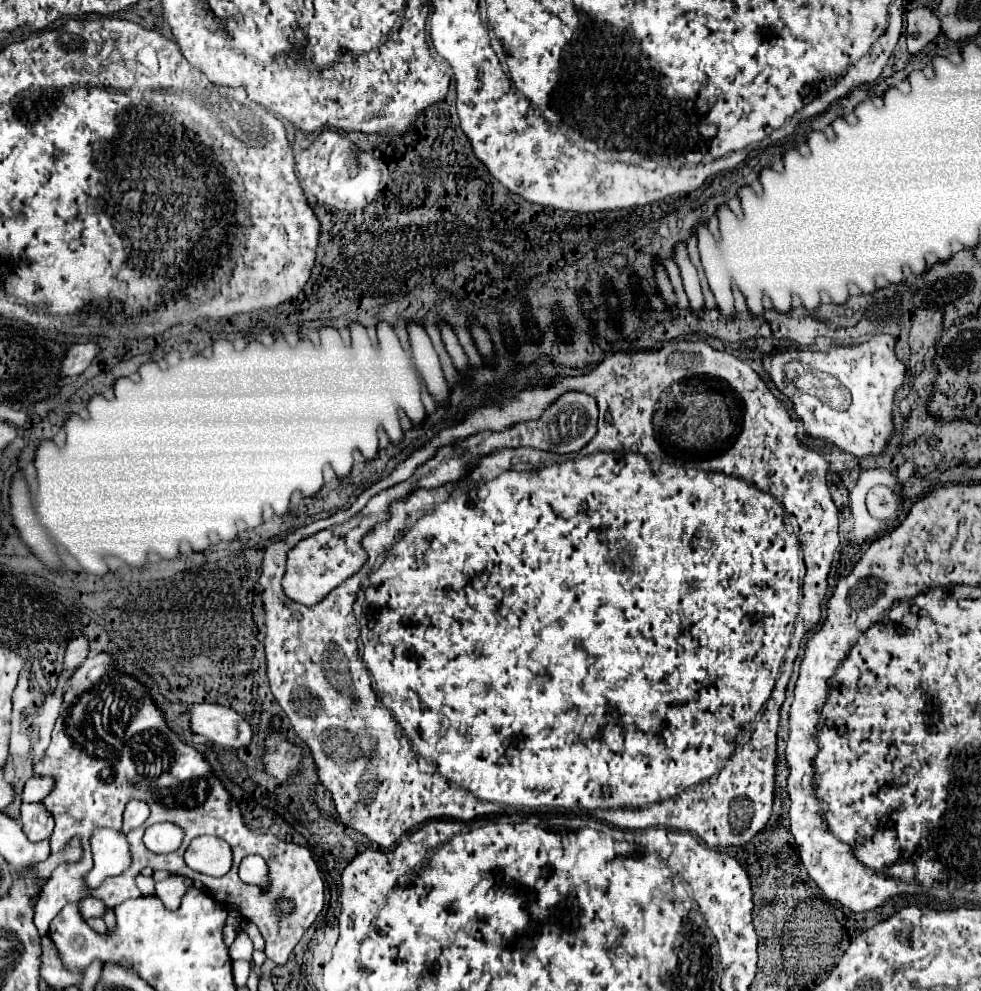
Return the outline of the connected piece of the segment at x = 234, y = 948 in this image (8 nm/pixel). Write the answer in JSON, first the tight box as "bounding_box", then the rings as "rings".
{"bounding_box":[230,926,254,961],"rings":[[[240,926],[236,930],[238,930],[238,934],[236,934],[234,944],[230,946],[230,956],[232,956],[232,960],[251,961],[254,952],[252,940],[248,938],[248,934]]]}

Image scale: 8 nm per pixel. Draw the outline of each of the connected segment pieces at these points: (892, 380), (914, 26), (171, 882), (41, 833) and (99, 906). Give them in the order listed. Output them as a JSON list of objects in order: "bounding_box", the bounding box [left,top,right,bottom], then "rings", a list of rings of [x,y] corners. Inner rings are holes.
[{"bounding_box":[762,334,906,458],"rings":[[[878,334],[858,346],[830,346],[828,352],[788,348],[778,354],[764,354],[762,366],[778,390],[792,402],[806,434],[830,440],[836,448],[858,458],[880,456],[894,436],[894,396],[906,378],[906,366],[896,358],[894,346],[896,338]],[[818,392],[820,402],[816,402]],[[844,392],[848,394],[846,402]]]},{"bounding_box":[906,6,940,52],"rings":[[[916,6],[906,14],[906,46],[908,52],[920,52],[928,42],[932,42],[940,32],[940,18],[936,18],[932,8]]]},{"bounding_box":[156,876,188,908],"rings":[[[170,876],[162,882],[156,882],[156,894],[168,908],[180,906],[180,898],[186,892],[188,892],[188,884],[186,884],[186,878],[182,876]]]},{"bounding_box":[20,804,54,842],"rings":[[[22,804],[20,806],[20,822],[24,826],[24,834],[30,842],[48,840],[54,830],[54,820],[42,804]]]},{"bounding_box":[80,898,104,918],"rings":[[[82,898],[80,900],[80,914],[82,918],[92,918],[92,916],[102,916],[104,914],[104,904],[96,898]]]}]

